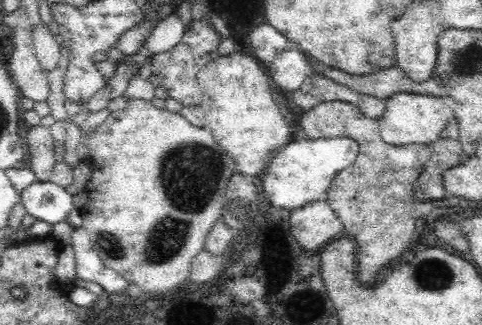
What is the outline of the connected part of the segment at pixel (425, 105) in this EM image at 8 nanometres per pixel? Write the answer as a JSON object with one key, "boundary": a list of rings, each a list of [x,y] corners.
{"boundary":[[[398,92],[386,100],[384,114],[380,117],[380,135],[385,143],[394,146],[423,144],[437,141],[447,125],[447,119],[453,115],[453,101],[449,97],[433,97],[433,95],[407,94]]]}

